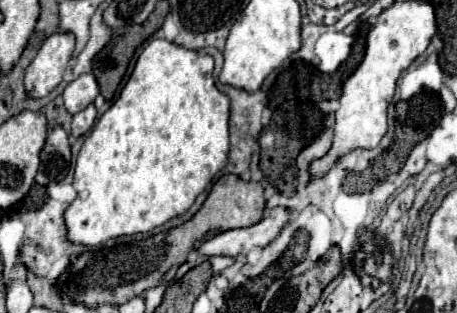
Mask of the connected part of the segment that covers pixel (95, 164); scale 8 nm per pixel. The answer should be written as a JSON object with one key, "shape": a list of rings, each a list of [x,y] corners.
{"shape":[[[151,39],[119,99],[101,115],[85,139],[75,162],[75,201],[63,213],[67,241],[93,247],[107,239],[150,233],[157,225],[183,215],[197,195],[227,163],[229,153],[229,97],[213,83],[213,57],[189,51],[165,39]]]}

